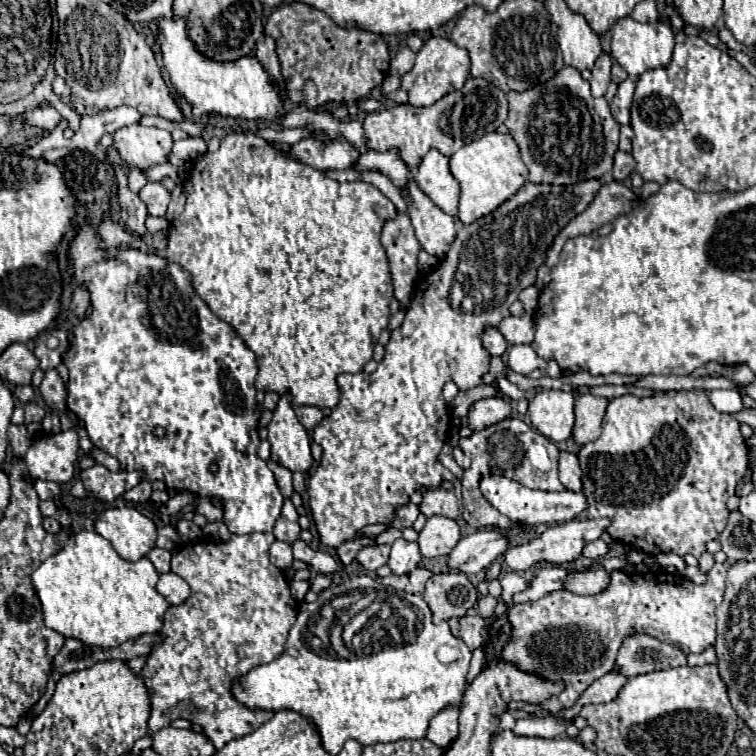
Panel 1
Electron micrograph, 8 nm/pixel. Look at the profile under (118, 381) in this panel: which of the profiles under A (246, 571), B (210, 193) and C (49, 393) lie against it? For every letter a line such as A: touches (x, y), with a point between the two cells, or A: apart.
A: touches (251, 533)
B: touches (217, 315)
C: touches (66, 396)

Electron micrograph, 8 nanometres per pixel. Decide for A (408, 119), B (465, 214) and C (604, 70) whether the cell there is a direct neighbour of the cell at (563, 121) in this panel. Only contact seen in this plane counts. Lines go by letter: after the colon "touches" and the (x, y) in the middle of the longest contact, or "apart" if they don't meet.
A: touches (507, 105)
B: touches (520, 154)
C: touches (591, 93)

